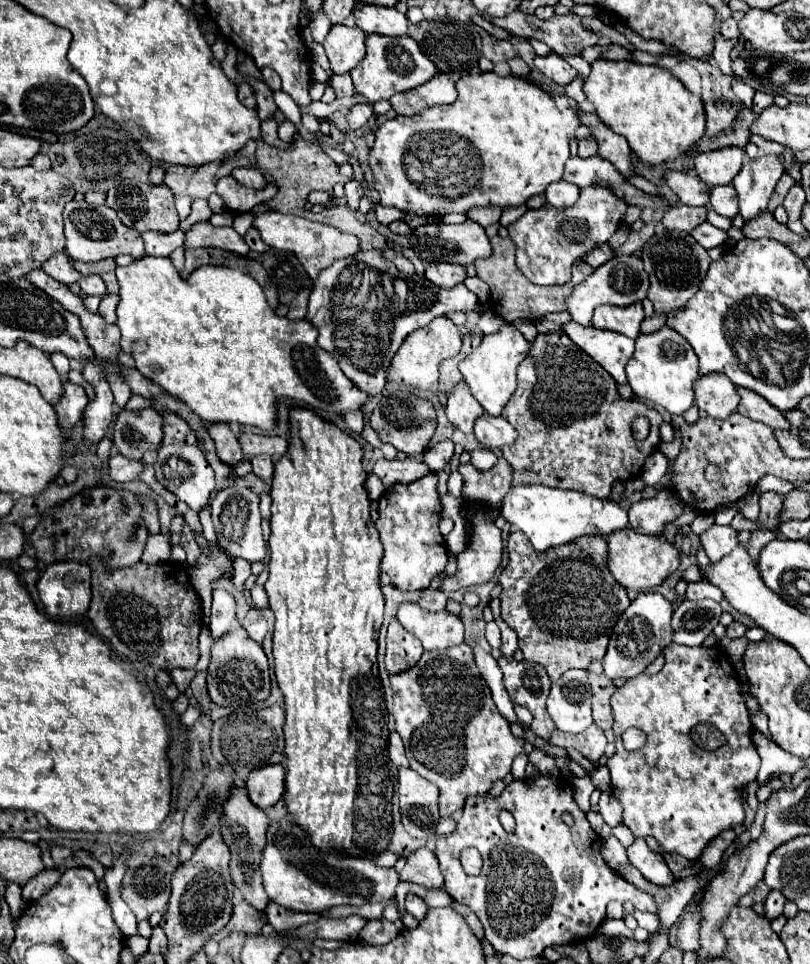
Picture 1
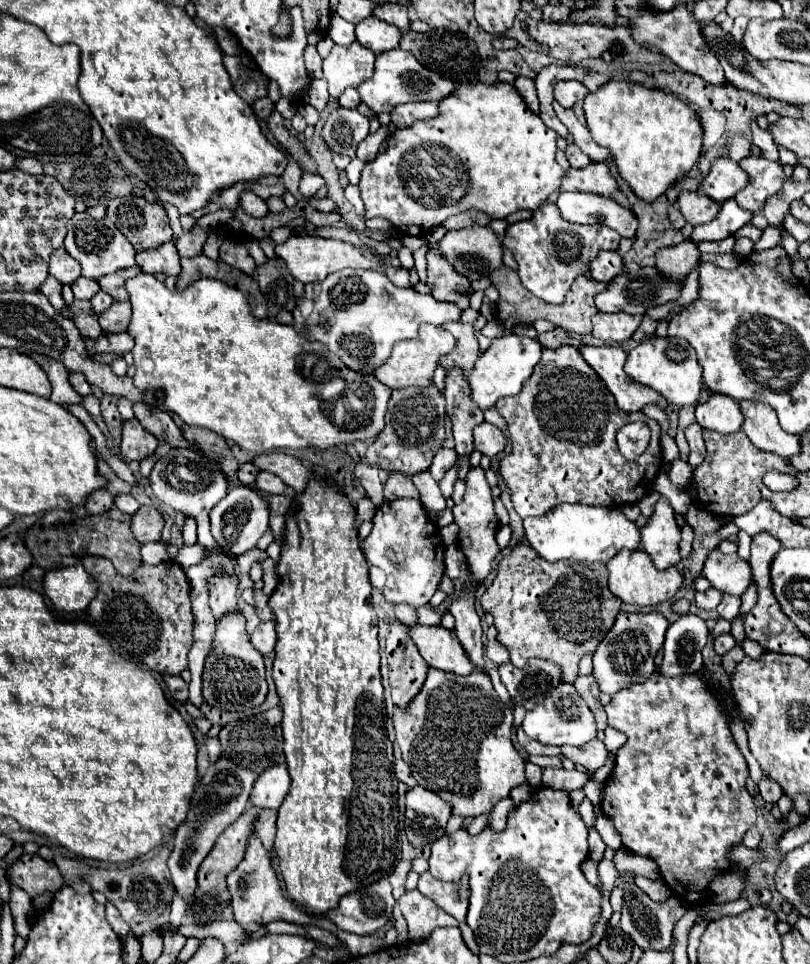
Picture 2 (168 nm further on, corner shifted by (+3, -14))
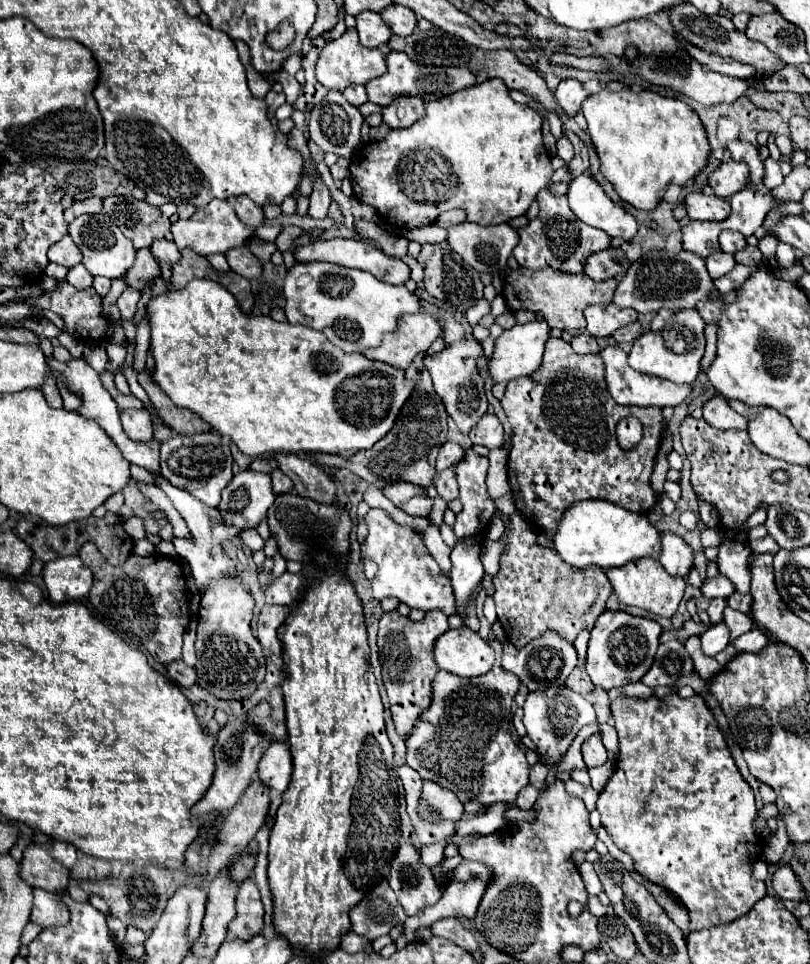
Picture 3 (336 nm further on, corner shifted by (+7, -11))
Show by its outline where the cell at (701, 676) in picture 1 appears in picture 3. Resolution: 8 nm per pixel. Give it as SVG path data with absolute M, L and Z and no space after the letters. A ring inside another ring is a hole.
M678 694L666 696L666 698L658 698L658 696L650 696L648 700L614 700L612 702L612 714L614 714L614 724L618 730L618 738L620 738L620 754L618 754L618 762L616 762L616 770L608 780L608 788L604 788L600 792L598 798L598 812L602 816L602 826L606 828L606 832L610 834L612 842L626 854L632 856L634 860L634 868L650 882L664 886L666 890L670 890L672 894L676 894L682 904L688 910L690 916L690 930L702 930L702 928L710 928L716 924L728 924L732 920L736 920L738 916L744 916L748 910L752 910L752 906L766 896L766 884L756 880L752 876L752 864L762 856L762 848L764 848L764 840L756 834L754 828L754 820L758 816L758 808L754 804L754 792L748 786L748 782L740 776L730 750L726 746L726 740L722 736L722 732L718 730L718 724L714 720L712 710L704 704L704 700L694 694L690 698L680 698Z

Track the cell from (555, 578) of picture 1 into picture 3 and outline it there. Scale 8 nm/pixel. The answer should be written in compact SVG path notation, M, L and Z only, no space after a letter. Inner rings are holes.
M520 512L510 516L512 528L500 558L500 572L494 576L494 602L498 620L512 644L522 648L528 640L542 636L548 628L574 640L582 628L592 630L596 618L604 612L606 600L612 594L604 570L574 568L566 564L552 548L538 546L538 528L524 520Z

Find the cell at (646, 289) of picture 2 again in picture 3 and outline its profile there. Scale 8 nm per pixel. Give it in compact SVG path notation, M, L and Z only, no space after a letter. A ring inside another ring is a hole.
M660 250L660 252L648 252L642 256L642 260L634 262L624 280L616 288L614 304L620 308L634 308L638 314L658 312L660 308L666 310L682 310L682 308L696 308L698 302L710 300L720 296L720 292L714 286L714 280L706 272L704 260L700 256L692 256L692 252L680 250Z

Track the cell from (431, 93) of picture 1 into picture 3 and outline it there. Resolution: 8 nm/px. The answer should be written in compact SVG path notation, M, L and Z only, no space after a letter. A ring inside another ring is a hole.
M400 96L396 102L386 106L382 112L382 118L390 128L408 126L420 116L424 116L424 100L420 106L420 98L416 96Z

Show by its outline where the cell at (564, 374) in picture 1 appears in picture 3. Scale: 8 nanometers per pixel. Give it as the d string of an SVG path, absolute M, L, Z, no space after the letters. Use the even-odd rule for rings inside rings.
M550 338L548 344L546 344L546 352L544 352L544 360L542 360L542 366L534 372L534 374L528 374L528 376L518 376L518 378L512 378L508 382L508 388L506 388L506 394L504 398L500 400L502 402L502 408L508 416L508 422L512 426L512 448L510 448L510 454L508 454L508 482L510 482L510 488L512 488L512 496L514 496L514 504L516 508L520 510L520 514L532 522L540 532L544 532L542 536L546 540L552 542L554 538L554 532L558 530L558 524L562 520L562 514L574 504L574 502L582 502L582 500L608 500L612 504L618 504L622 508L628 508L630 512L650 512L656 508L658 504L658 494L652 490L650 486L650 474L652 474L652 468L654 468L654 458L656 458L656 452L658 452L658 446L660 446L660 436L662 436L662 428L664 428L664 416L662 416L662 408L656 408L656 406L650 406L650 408L638 408L638 406L622 406L622 404L616 404L610 396L610 392L606 390L606 380L604 380L604 364L602 364L602 358L598 354L586 354L586 356L580 356L572 350L572 346L568 342L564 342L562 338ZM626 416L636 416L640 422L642 422L642 440L630 448L630 450L624 450L622 446L618 446L618 440L616 440L616 424L620 418L626 418Z

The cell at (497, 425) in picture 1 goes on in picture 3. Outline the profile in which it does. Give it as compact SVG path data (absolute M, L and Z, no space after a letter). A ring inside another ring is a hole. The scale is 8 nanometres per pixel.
M484 414L484 418L470 430L470 440L486 448L500 448L504 442L504 430L494 414Z

